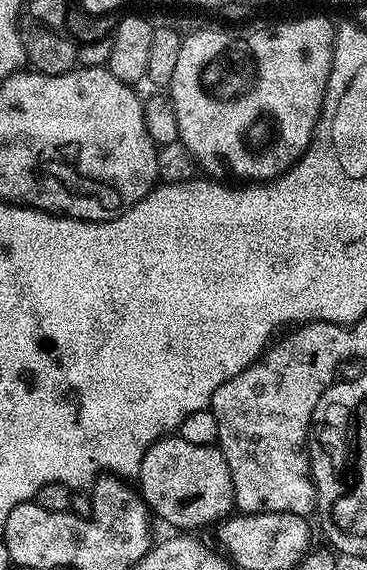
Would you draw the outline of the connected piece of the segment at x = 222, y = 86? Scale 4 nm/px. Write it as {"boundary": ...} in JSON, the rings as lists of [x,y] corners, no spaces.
{"boundary":[[[300,17],[297,21],[284,21],[281,25],[276,25],[273,29],[260,29],[257,33],[248,33],[245,37],[235,37],[232,33],[223,33],[220,29],[200,29],[197,33],[187,34],[184,37],[184,42],[182,43],[182,52],[178,55],[178,64],[174,70],[174,79],[172,80],[170,86],[170,96],[172,102],[174,103],[174,115],[178,117],[178,135],[180,136],[180,144],[186,147],[186,151],[190,156],[192,156],[193,162],[198,166],[199,172],[201,174],[207,175],[212,179],[232,179],[228,177],[237,177],[237,182],[240,183],[263,183],[266,181],[271,181],[273,177],[279,177],[280,174],[285,173],[295,161],[297,161],[300,156],[305,153],[308,149],[308,144],[312,142],[312,137],[316,134],[316,124],[320,122],[320,108],[324,106],[324,92],[328,86],[328,76],[332,70],[332,45],[336,41],[336,29],[334,25],[331,25],[324,17]]]}

